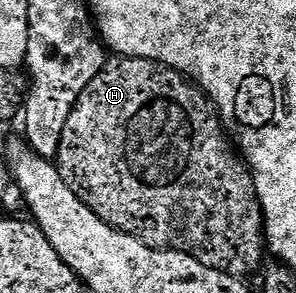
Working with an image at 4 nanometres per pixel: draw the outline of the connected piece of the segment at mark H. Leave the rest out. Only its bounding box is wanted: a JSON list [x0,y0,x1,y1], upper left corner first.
[55,55,266,277]

